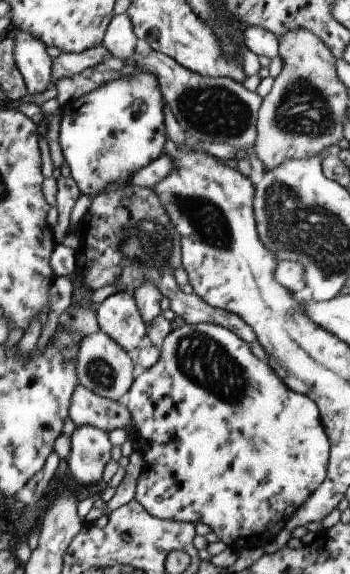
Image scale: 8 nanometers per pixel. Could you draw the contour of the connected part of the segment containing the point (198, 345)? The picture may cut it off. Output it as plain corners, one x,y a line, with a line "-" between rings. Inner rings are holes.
194,323
182,325
172,330
170,335
164,338
161,345
160,356
157,362
148,369
138,370
130,389
124,400
126,407
130,409
132,423
140,434
147,438
148,451
143,454
144,465
138,478
134,497
142,507
158,519
174,520
177,522
198,523
208,525
218,536
219,541
234,551
244,550
249,546
261,546
271,540
275,534
279,534
298,508
309,499
324,483
326,469
330,459
330,444
324,431
319,407
309,396
292,391
278,377
278,374
264,361
254,355
250,346
242,341
236,333
216,323

